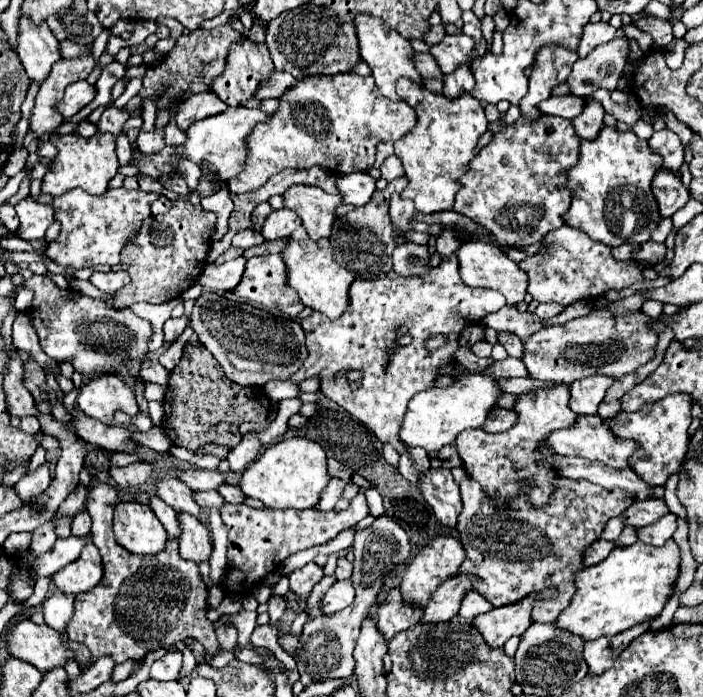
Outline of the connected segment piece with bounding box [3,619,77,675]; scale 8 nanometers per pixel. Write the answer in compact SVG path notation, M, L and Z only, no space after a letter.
M29 619L11 627L3 641L13 657L35 665L43 675L51 667L65 667L69 661L77 661L75 651L61 639L59 631L47 625L35 625Z

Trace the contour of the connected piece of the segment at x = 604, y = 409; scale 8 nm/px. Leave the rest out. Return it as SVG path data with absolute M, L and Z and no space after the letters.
M609 401L609 403L601 403L599 405L599 415L603 417L603 419L613 419L615 415L619 415L621 413L621 407L619 407L619 401Z

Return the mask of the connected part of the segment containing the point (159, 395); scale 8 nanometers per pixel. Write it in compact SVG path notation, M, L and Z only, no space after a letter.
M145 383L145 385L143 385L143 395L145 395L147 401L163 399L163 397L165 397L165 387L161 387L161 385L153 385L153 383Z

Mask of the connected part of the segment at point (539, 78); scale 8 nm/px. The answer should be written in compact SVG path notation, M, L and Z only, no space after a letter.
M547 45L543 47L543 51L539 51L533 65L533 73L529 77L529 93L519 103L525 119L535 121L543 115L537 107L539 101L549 99L557 83L567 81L571 65L577 61L577 57L579 55L575 51L569 51L567 47L559 45Z

